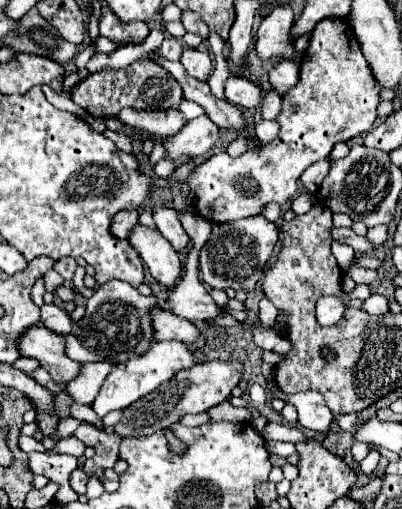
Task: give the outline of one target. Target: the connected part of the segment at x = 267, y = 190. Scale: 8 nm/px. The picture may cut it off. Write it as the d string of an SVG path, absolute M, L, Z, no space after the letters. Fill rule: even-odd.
M336 17L322 19L310 33L310 45L300 65L300 81L282 95L282 111L276 117L276 121L280 123L278 137L272 143L260 143L256 137L250 137L248 151L240 157L232 159L228 153L212 155L190 175L188 187L192 193L198 195L198 213L212 223L226 223L258 215L266 203L284 205L286 201L290 201L296 193L296 183L304 169L308 169L316 161L326 159L338 141L350 141L356 135L372 129L376 119L376 107L380 103L380 89L382 85L376 81L368 61L358 47L358 41L352 37L348 21Z

